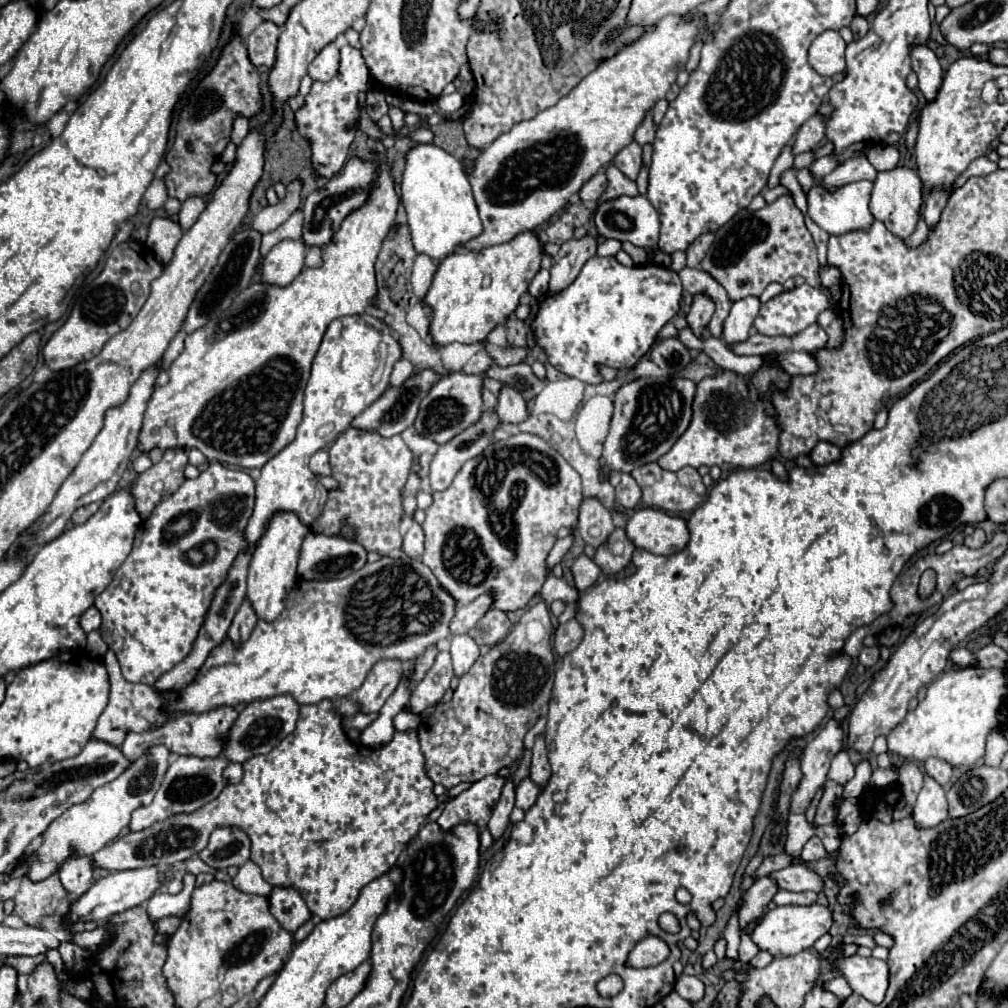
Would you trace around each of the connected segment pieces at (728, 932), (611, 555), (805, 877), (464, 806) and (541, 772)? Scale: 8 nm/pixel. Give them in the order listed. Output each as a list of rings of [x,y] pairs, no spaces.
[[[732,915],[726,929],[724,929],[724,939],[728,941],[728,949],[726,949],[726,957],[728,959],[736,959],[738,957],[738,945],[740,945],[740,925],[738,925],[738,917]]]
[[[616,529],[608,541],[596,549],[594,563],[602,569],[604,575],[614,575],[620,573],[628,563],[634,553],[634,543],[626,537],[624,529]]]
[[[790,865],[786,869],[780,869],[780,871],[774,871],[768,875],[780,889],[786,889],[786,891],[814,891],[814,893],[820,893],[822,891],[822,879],[806,869],[804,865]]]
[[[496,773],[472,783],[466,791],[444,805],[444,811],[436,823],[444,829],[444,833],[450,833],[460,823],[472,823],[478,829],[486,829],[494,803],[500,799],[500,791],[506,781],[508,777],[500,777]]]
[[[538,737],[534,747],[532,747],[532,769],[530,769],[530,779],[538,785],[544,787],[550,779],[552,771],[550,771],[550,763],[548,763],[548,755],[546,755],[546,745],[544,739]]]

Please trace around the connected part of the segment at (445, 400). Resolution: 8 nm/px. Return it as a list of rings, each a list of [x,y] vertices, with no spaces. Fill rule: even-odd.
[[[462,371],[442,377],[420,403],[420,411],[416,417],[416,431],[422,435],[428,433],[428,439],[442,445],[442,443],[448,443],[452,437],[460,435],[464,429],[468,429],[468,425],[474,425],[482,417],[484,377],[486,373],[468,375]]]

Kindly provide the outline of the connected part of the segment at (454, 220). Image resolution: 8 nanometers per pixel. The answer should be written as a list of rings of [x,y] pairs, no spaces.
[[[418,145],[408,153],[406,169],[402,175],[402,203],[406,207],[408,215],[408,229],[412,235],[412,243],[416,253],[428,255],[430,259],[444,259],[456,249],[460,249],[464,243],[468,243],[472,237],[478,237],[482,233],[482,221],[478,217],[478,209],[472,197],[472,189],[468,183],[466,173],[462,171],[458,159],[446,151],[442,151],[436,145]]]

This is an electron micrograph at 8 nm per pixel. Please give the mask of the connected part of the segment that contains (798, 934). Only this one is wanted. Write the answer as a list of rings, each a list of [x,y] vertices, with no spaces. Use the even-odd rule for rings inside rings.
[[[818,903],[808,907],[788,905],[788,907],[776,907],[766,911],[764,917],[756,921],[754,929],[750,931],[750,937],[760,951],[768,951],[772,957],[790,957],[804,949],[810,949],[818,937],[828,933],[830,925],[832,925],[832,915],[830,909],[824,905]]]

